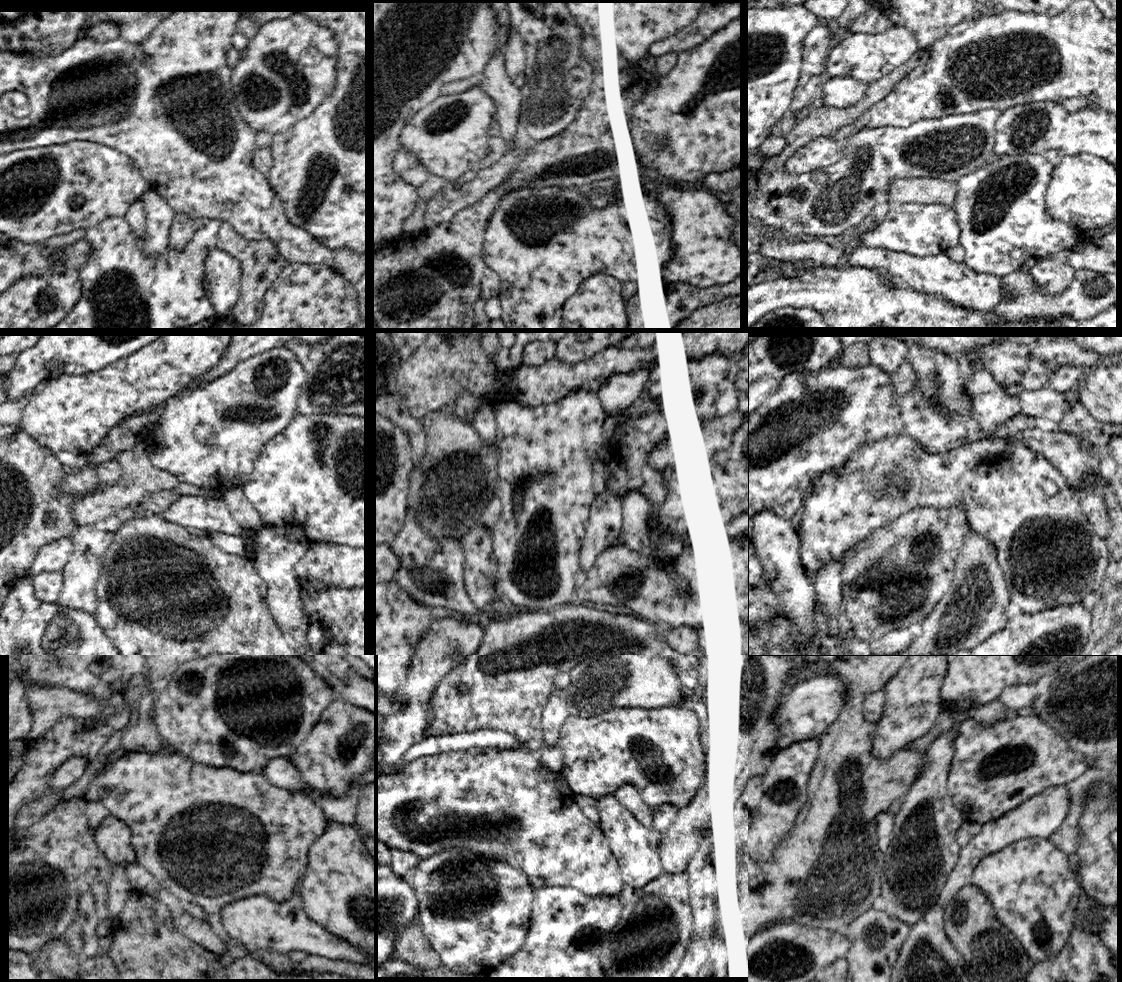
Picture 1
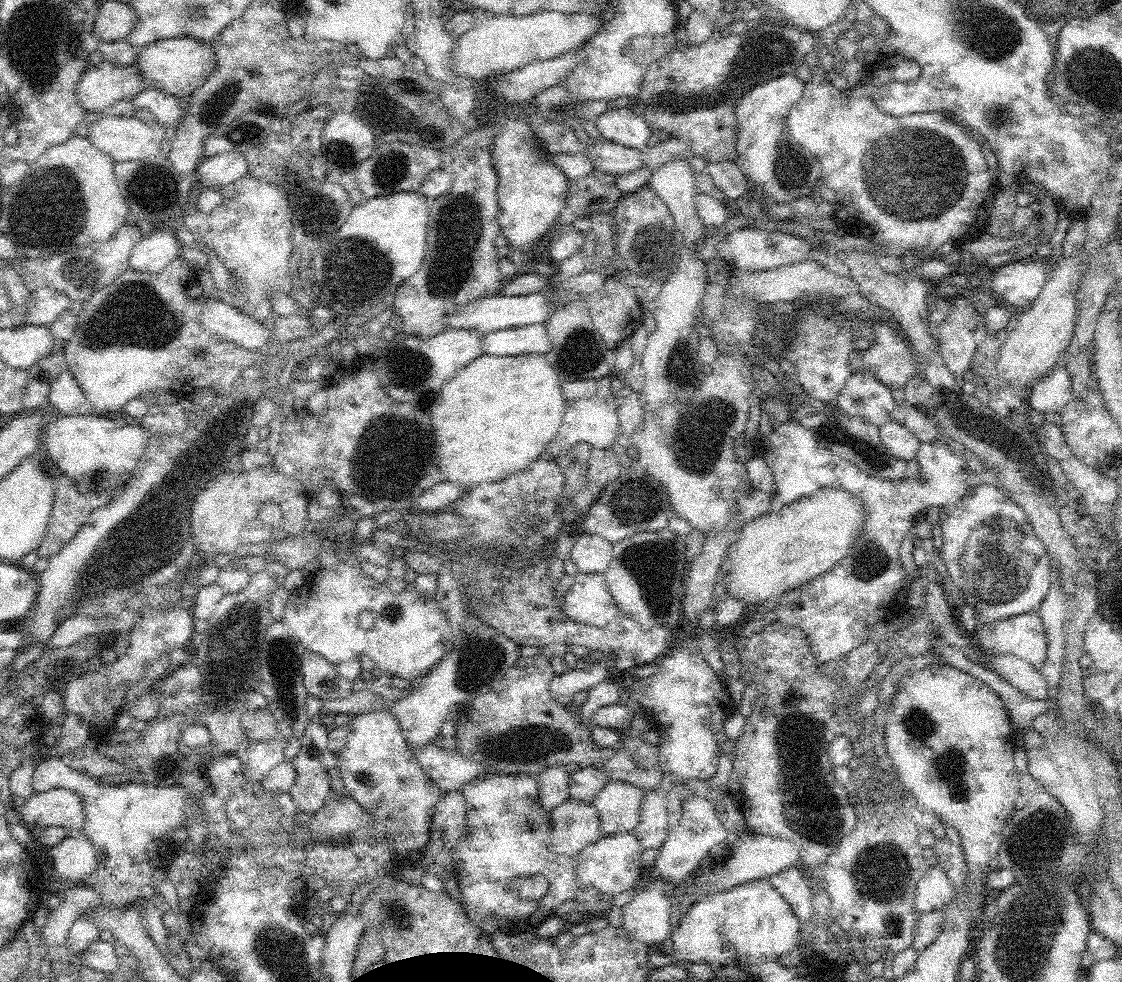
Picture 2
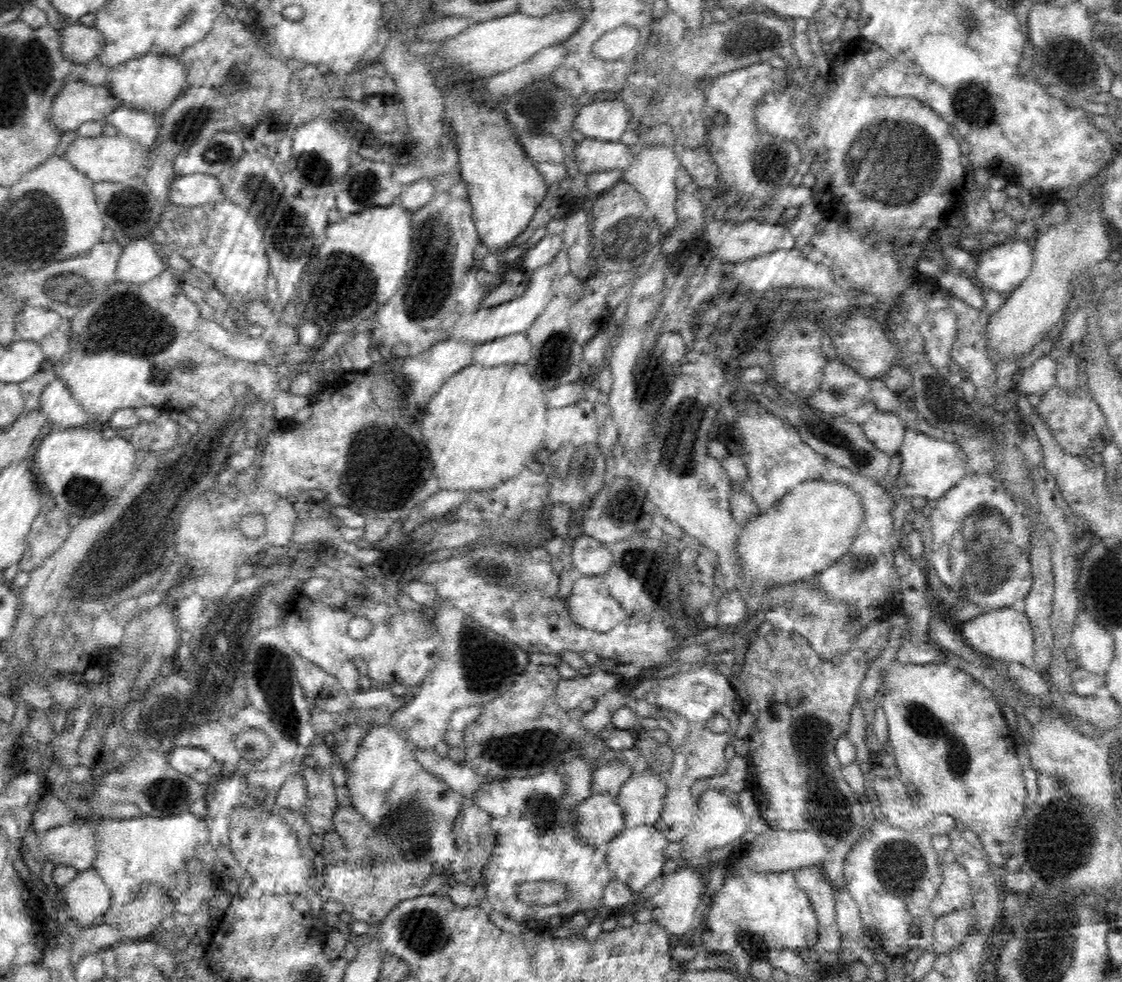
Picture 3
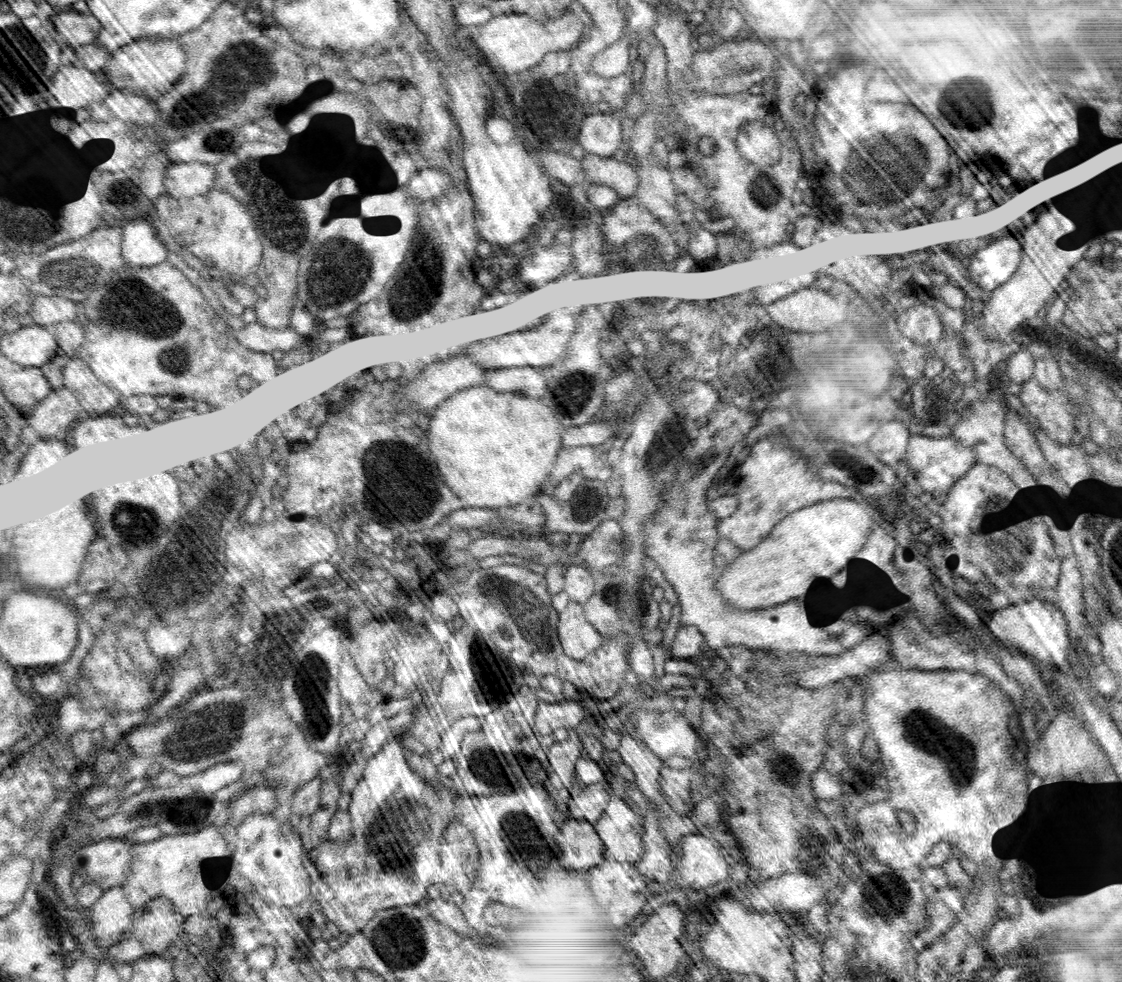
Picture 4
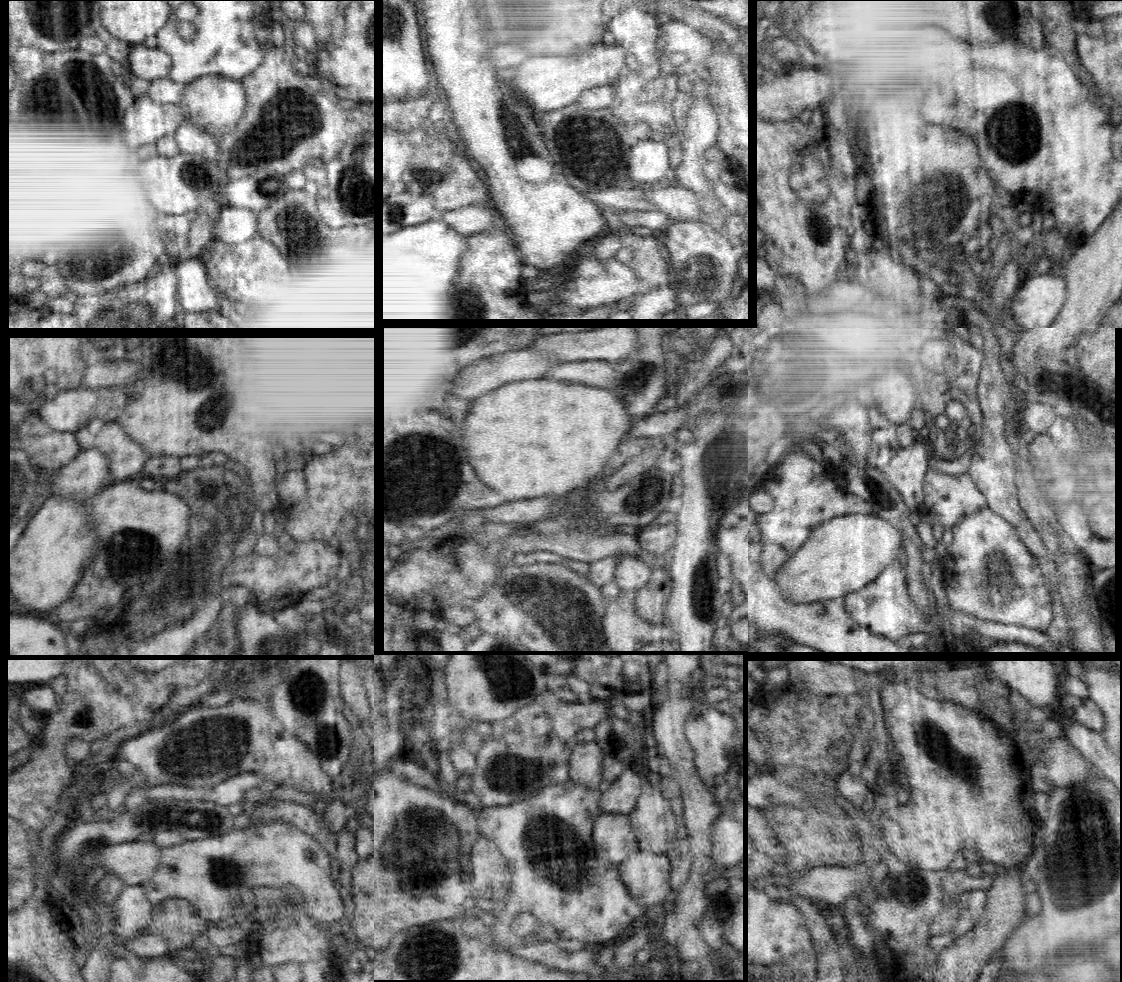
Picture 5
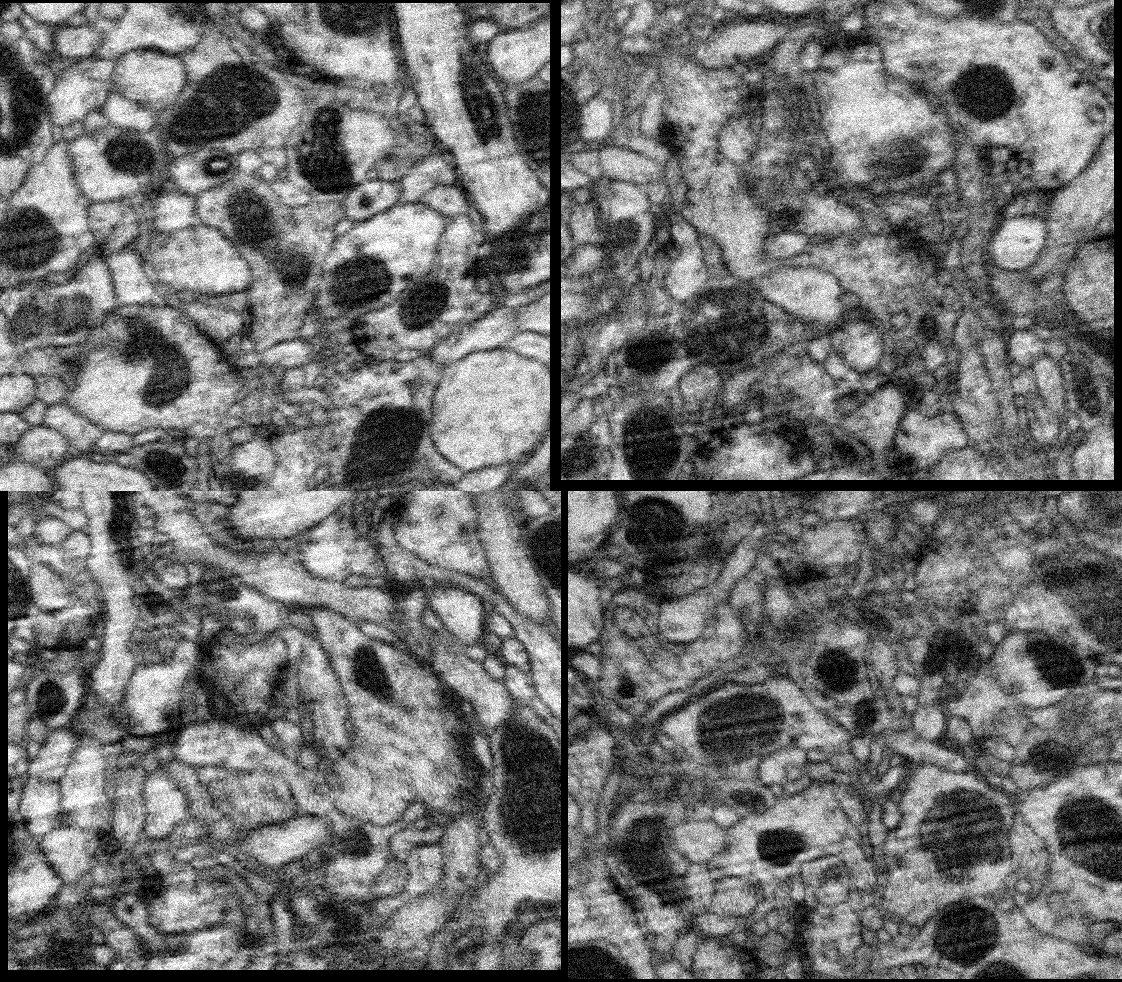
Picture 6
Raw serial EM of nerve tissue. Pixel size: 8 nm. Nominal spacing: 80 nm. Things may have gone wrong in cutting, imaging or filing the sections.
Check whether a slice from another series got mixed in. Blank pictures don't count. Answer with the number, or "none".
1

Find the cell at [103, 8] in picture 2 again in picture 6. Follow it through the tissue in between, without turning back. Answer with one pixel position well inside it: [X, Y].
[80, 42]

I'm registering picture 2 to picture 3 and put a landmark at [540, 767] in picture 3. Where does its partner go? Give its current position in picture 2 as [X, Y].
[524, 763]

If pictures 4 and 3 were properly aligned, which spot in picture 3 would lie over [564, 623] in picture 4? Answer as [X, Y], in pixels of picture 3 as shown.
[580, 597]

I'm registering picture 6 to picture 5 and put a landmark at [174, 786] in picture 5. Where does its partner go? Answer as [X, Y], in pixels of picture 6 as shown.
[719, 764]

